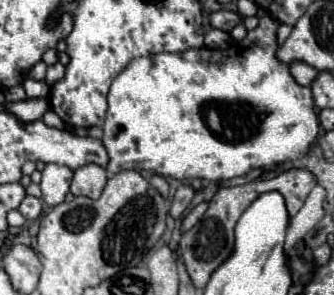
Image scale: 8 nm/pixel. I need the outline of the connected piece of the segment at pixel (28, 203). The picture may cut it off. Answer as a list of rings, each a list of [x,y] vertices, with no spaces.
[[[27,195],[27,197],[21,201],[19,211],[21,211],[21,215],[23,215],[25,219],[33,221],[33,219],[37,219],[37,217],[41,215],[41,211],[43,211],[43,201],[41,201],[39,197]]]

